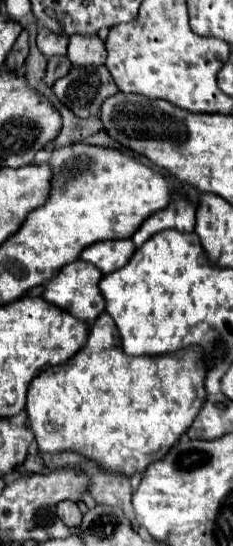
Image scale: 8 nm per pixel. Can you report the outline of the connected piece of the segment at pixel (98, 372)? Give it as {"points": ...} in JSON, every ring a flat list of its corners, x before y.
{"points":[[101,313,89,329,85,347,75,353,71,361,49,367,41,371,35,381,31,381,25,411,29,429,33,431,41,453,73,451,99,463,99,467,111,475,133,477,135,473,143,473,153,461,163,459,179,437,191,427,205,399,205,365,199,361,199,349,189,347,159,357,129,357,119,345,121,339,113,319,107,313]]}

